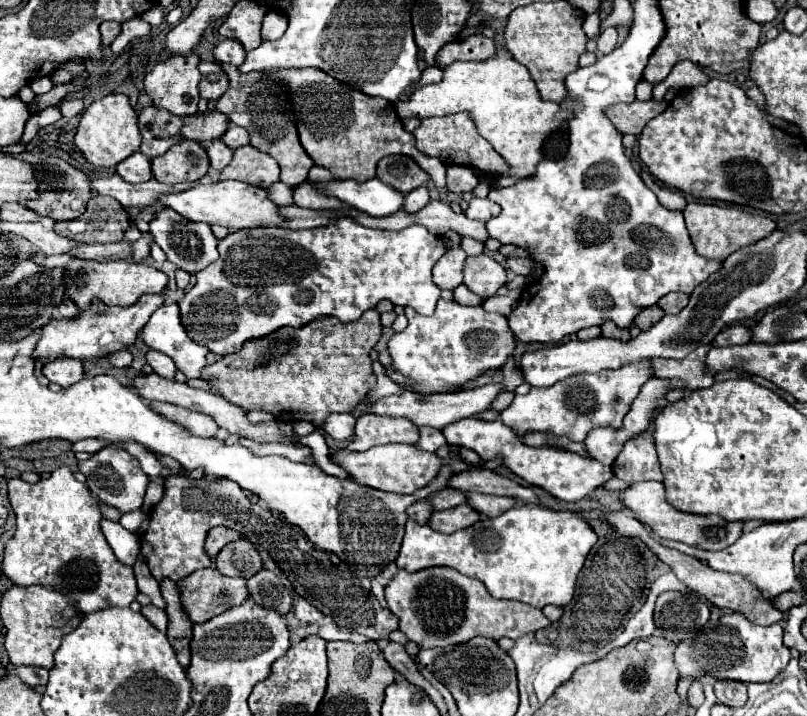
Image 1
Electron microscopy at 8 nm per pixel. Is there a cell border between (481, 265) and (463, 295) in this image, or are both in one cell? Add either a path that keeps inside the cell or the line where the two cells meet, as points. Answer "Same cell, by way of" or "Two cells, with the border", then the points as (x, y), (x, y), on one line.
Two cells, with the border (463, 284), (465, 284), (471, 291), (473, 291), (474, 294), (477, 294), (478, 296), (481, 295), (481, 297), (483, 297), (484, 300)

